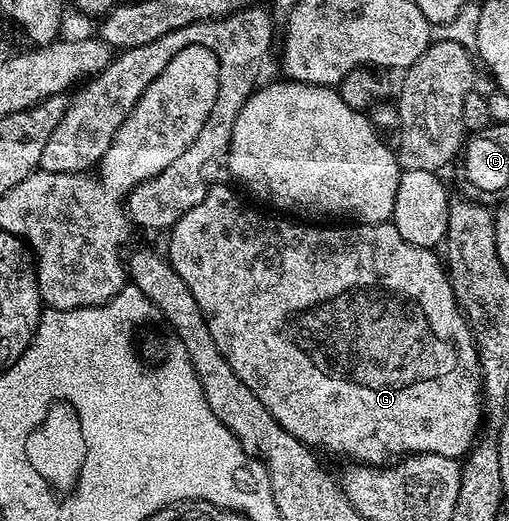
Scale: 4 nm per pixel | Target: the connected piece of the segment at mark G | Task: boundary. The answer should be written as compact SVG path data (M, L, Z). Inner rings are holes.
M219 183L216 187L215 184L208 186L201 202L193 205L193 209L181 216L169 231L171 240L165 250L166 258L189 287L189 292L204 314L213 341L217 341L217 349L221 349L225 361L229 361L233 373L237 373L237 377L241 377L241 381L253 389L261 405L269 409L271 416L290 435L312 449L324 447L335 455L347 454L351 458L348 460L368 465L386 464L387 451L395 455L391 457L420 454L462 460L475 444L484 422L483 378L475 338L471 336L471 327L455 299L444 260L440 256L438 259L432 248L409 245L409 241L397 233L395 224L390 221L339 225L343 227L310 227L307 221L275 218L279 219L270 219L251 207L243 207L242 201L225 184Z

